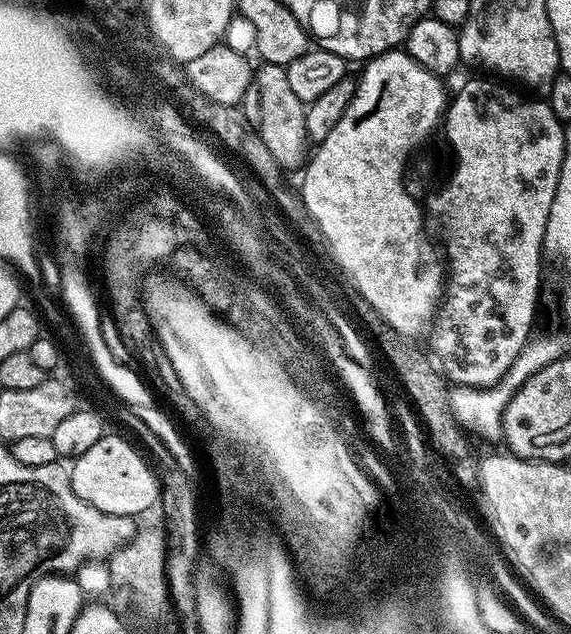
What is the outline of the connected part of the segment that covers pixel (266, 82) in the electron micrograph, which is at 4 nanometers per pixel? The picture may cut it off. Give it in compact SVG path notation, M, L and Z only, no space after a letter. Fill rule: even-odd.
M262 63L253 76L253 86L258 86L258 121L256 119L257 136L268 147L269 153L282 169L288 167L301 168L304 163L304 145L306 146L306 130L304 129L304 117L306 107L296 97L292 85L288 82L286 68L275 63Z

